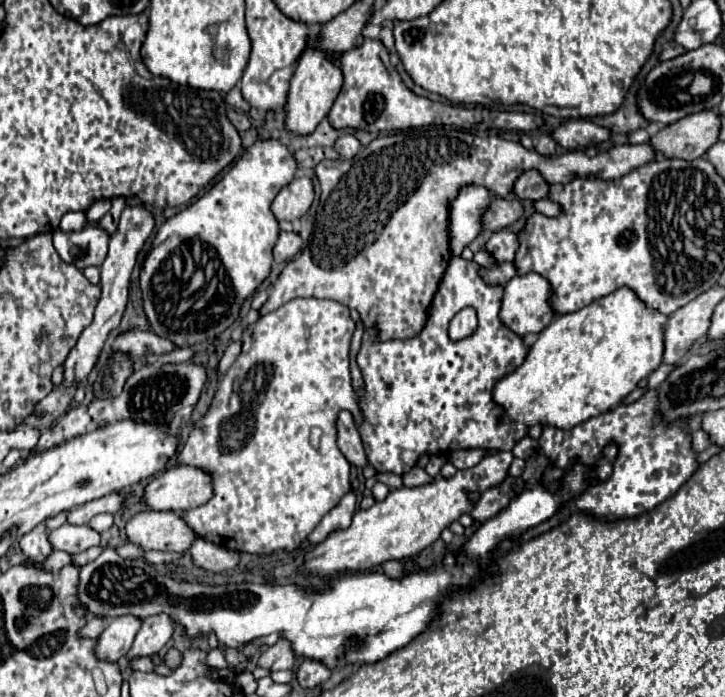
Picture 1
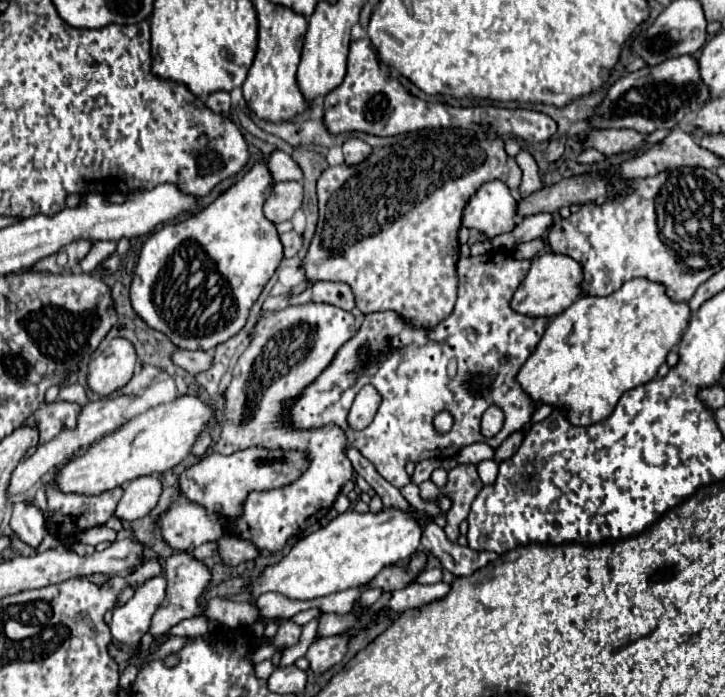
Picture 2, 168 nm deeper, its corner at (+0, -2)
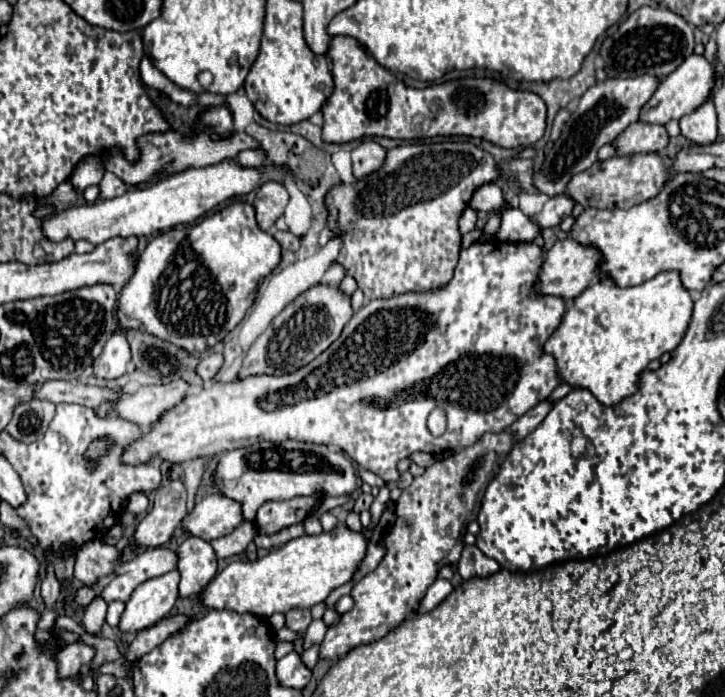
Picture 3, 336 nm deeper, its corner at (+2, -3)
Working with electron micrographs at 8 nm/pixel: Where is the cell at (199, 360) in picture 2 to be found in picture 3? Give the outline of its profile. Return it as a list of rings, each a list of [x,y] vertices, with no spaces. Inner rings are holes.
[[[205,354],[197,366],[197,374],[205,380],[205,382],[211,382],[213,376],[217,374],[217,370],[223,366],[223,356],[221,354]]]

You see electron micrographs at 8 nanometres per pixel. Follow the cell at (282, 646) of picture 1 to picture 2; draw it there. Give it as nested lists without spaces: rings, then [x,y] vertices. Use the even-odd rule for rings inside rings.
[[[287,619],[287,621],[283,621],[279,625],[279,631],[273,637],[273,643],[277,647],[291,647],[291,645],[295,645],[299,641],[299,637],[301,637],[301,625],[297,625],[295,621]]]

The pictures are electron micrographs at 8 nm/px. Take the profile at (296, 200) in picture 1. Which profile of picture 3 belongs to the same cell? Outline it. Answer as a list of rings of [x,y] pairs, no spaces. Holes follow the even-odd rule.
[[[265,182],[253,200],[255,212],[257,212],[257,224],[261,230],[269,232],[273,230],[275,220],[285,212],[285,206],[289,202],[289,194],[281,182]]]

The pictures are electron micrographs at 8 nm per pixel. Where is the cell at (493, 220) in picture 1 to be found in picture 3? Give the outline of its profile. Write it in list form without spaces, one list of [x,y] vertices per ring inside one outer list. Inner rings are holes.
[[[633,154],[633,156],[613,156],[605,162],[595,162],[589,170],[575,174],[567,188],[565,196],[569,196],[573,202],[581,204],[583,208],[595,206],[595,208],[631,208],[635,204],[641,204],[661,190],[661,184],[669,178],[667,168],[671,164],[671,158],[659,156],[659,154]]]

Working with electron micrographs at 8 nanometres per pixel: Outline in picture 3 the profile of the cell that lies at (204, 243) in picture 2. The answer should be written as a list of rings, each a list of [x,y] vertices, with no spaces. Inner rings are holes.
[[[233,202],[223,210],[207,216],[203,222],[161,232],[147,244],[137,260],[135,274],[121,290],[117,318],[122,331],[114,332],[107,340],[101,356],[93,360],[93,374],[97,378],[113,380],[121,378],[127,372],[127,366],[131,362],[131,349],[125,337],[127,328],[169,340],[171,344],[177,344],[187,352],[205,352],[213,348],[243,320],[245,312],[255,302],[253,294],[257,294],[259,282],[279,264],[279,260],[281,246],[269,232],[263,232],[257,226],[255,206],[249,202]]]

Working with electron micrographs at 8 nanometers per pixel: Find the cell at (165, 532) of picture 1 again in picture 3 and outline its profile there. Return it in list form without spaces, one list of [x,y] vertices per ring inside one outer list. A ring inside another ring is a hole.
[[[215,492],[195,504],[195,508],[183,518],[181,528],[191,536],[209,542],[213,538],[229,534],[241,522],[241,506],[235,500],[229,500]]]

